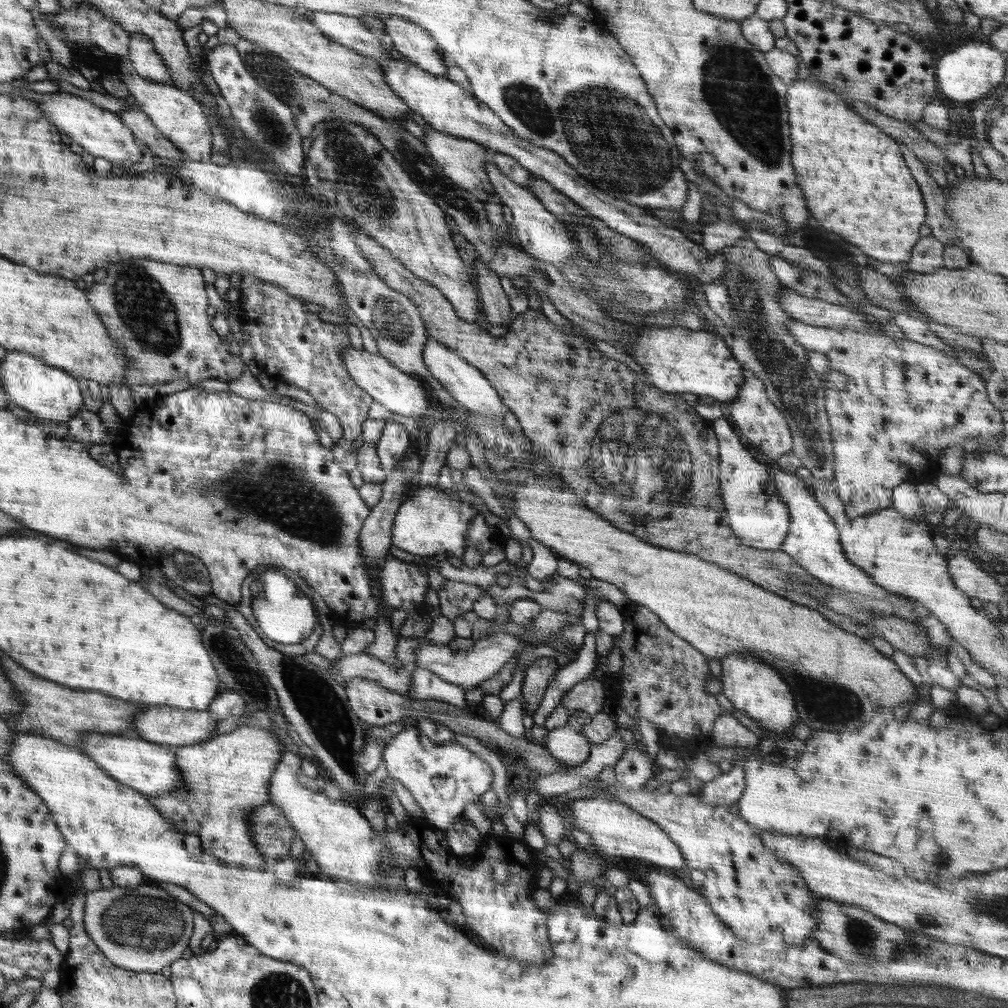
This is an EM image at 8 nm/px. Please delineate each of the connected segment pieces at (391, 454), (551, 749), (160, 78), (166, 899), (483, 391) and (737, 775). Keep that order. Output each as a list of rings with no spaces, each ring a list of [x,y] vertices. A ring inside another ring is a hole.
[[[388,421],[379,441],[376,443],[377,455],[382,470],[387,474],[405,456],[413,433],[399,422]]]
[[[568,724],[548,732],[544,747],[556,760],[571,766],[582,764],[591,753],[589,740]]]
[[[132,33],[129,60],[135,71],[152,82],[173,84],[173,78],[164,58],[155,49],[155,44],[149,36]]]
[[[146,882],[133,889],[130,887],[113,886],[85,893],[85,909],[83,925],[86,933],[99,945],[108,959],[116,966],[124,967],[138,973],[155,973],[166,966],[174,964],[176,954],[182,958],[182,952],[188,947],[192,936],[192,912],[188,905],[178,902],[162,887],[152,882]]]
[[[429,337],[423,350],[423,361],[426,368],[433,374],[433,377],[446,388],[452,398],[455,398],[459,402],[463,410],[467,409],[470,412],[481,414],[490,420],[502,420],[504,418],[504,414],[502,413],[504,403],[501,396],[493,388],[492,383],[480,370],[468,364],[453,350]]]
[[[733,765],[732,770],[722,773],[714,780],[704,784],[701,802],[709,805],[729,806],[742,796],[746,786],[745,772],[740,765]]]

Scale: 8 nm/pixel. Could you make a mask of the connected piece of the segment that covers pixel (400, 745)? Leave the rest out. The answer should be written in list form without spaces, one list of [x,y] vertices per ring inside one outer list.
[[[409,727],[396,734],[384,747],[382,760],[389,772],[390,782],[399,780],[414,796],[430,824],[446,830],[457,818],[464,817],[464,808],[468,802],[479,803],[492,784],[494,775],[488,763],[482,761],[478,754],[472,753],[458,742],[435,743],[427,738],[418,728]]]

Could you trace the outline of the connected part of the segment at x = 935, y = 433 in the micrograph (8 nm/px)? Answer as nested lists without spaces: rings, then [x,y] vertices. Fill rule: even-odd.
[[[797,320],[786,323],[785,327],[800,346],[828,358],[829,368],[820,376],[823,382],[831,370],[847,376],[846,389],[832,389],[827,384],[824,387],[825,411],[834,453],[833,480],[848,518],[892,507],[893,490],[903,482],[915,485],[934,482],[941,472],[938,456],[949,444],[964,444],[972,448],[980,444],[991,447],[995,442],[1001,443],[1004,437],[1002,415],[989,401],[986,377],[972,372],[942,351],[908,338],[896,340],[878,332],[872,334],[848,328],[810,326]]]

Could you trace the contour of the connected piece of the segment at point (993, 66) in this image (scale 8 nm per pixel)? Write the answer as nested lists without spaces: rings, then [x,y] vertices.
[[[978,36],[978,40],[970,40],[968,44],[944,54],[937,61],[935,84],[950,100],[968,102],[983,99],[1004,80],[1006,65],[1006,54]]]

